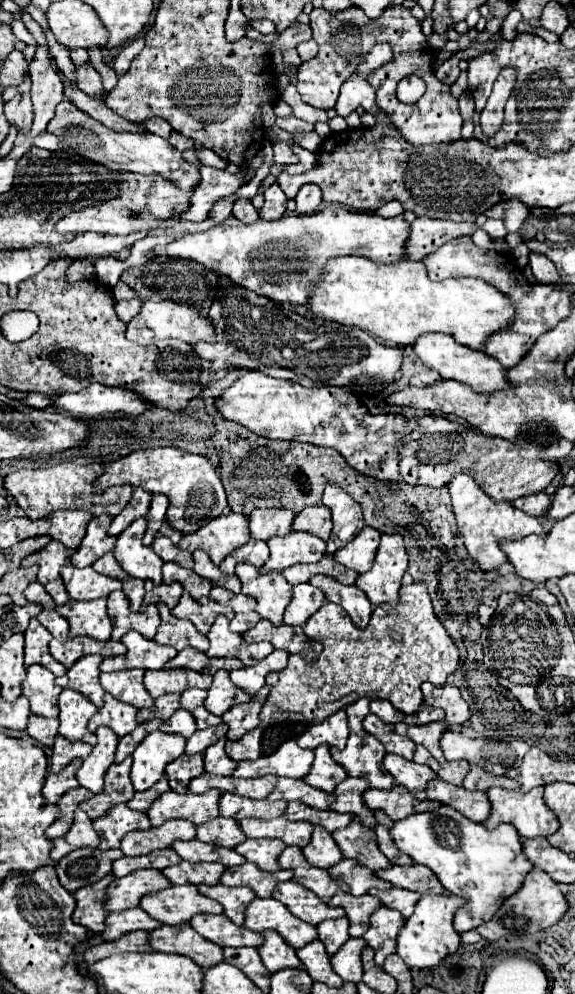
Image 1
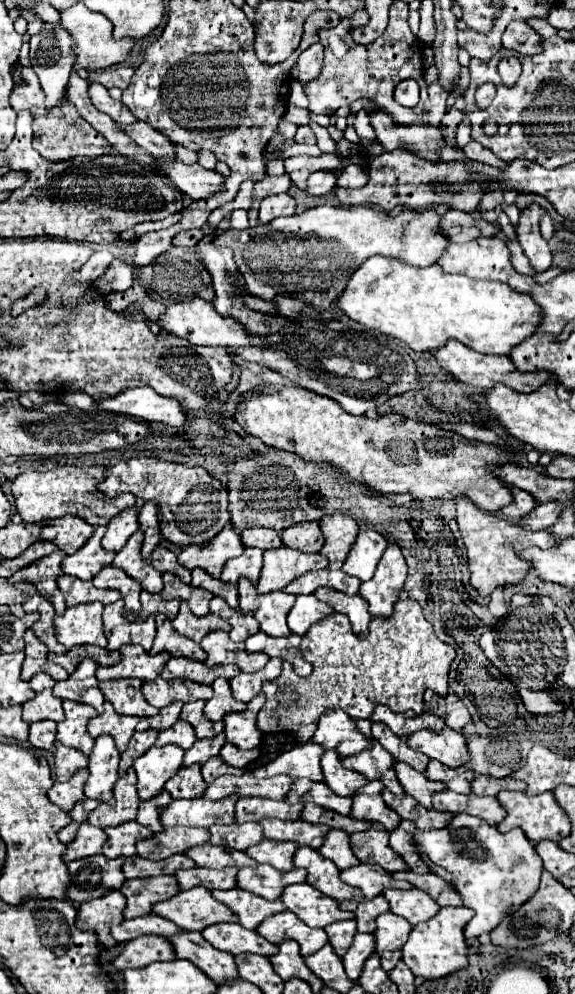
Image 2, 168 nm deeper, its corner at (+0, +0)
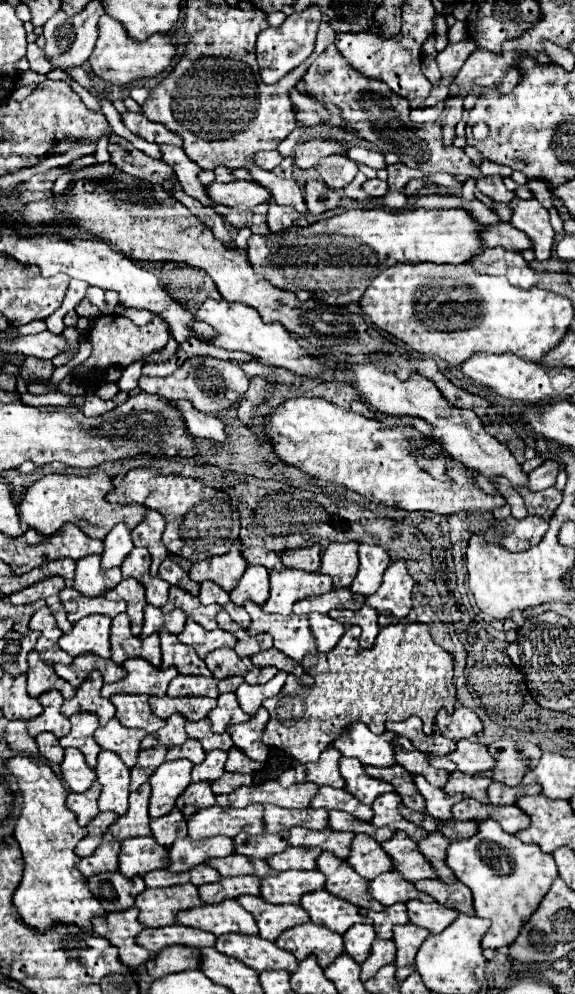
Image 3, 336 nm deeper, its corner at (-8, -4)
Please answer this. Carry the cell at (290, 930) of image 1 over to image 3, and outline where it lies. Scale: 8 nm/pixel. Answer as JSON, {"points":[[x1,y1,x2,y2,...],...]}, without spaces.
{"points":[[305,922,305,924,297,924,293,928,287,928,275,940,275,944,279,948,291,952,297,960,303,960,313,954,321,968,331,964,331,960,343,952,341,934,335,934,329,928,317,926,313,922]]}

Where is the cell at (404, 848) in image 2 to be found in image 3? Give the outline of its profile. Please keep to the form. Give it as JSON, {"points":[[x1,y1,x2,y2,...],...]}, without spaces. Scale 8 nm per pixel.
{"points":[[429,832,417,846,419,846,419,852,431,862,433,870,437,872,437,878,451,884,451,882,455,882,455,876,443,860,443,848,447,848,447,842,449,840,441,832]]}

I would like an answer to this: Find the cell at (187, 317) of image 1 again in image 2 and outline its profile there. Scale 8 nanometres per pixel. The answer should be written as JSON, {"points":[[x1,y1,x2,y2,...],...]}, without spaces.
{"points":[[189,300,189,302,175,302,163,314,159,326,169,334,189,340,193,346,257,346,263,348,263,340,259,336,251,336,251,332,243,332,243,324,231,320,231,316,219,316,215,312,213,302,205,300]]}

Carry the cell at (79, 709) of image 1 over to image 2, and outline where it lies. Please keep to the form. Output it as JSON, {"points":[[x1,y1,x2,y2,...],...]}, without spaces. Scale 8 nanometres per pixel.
{"points":[[65,700,63,710,65,710,65,720,59,722,59,726,57,726,57,740,61,744,77,748,89,756,93,750,93,738,87,732,87,722,93,716,97,716,95,708,91,708,87,704]]}

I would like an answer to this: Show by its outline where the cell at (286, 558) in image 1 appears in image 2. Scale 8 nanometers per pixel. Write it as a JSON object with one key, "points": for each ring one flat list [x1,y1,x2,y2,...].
{"points":[[287,546,263,552,263,570,257,584,259,594,283,590,291,580,311,572,327,568,327,560,321,554,305,554]]}

